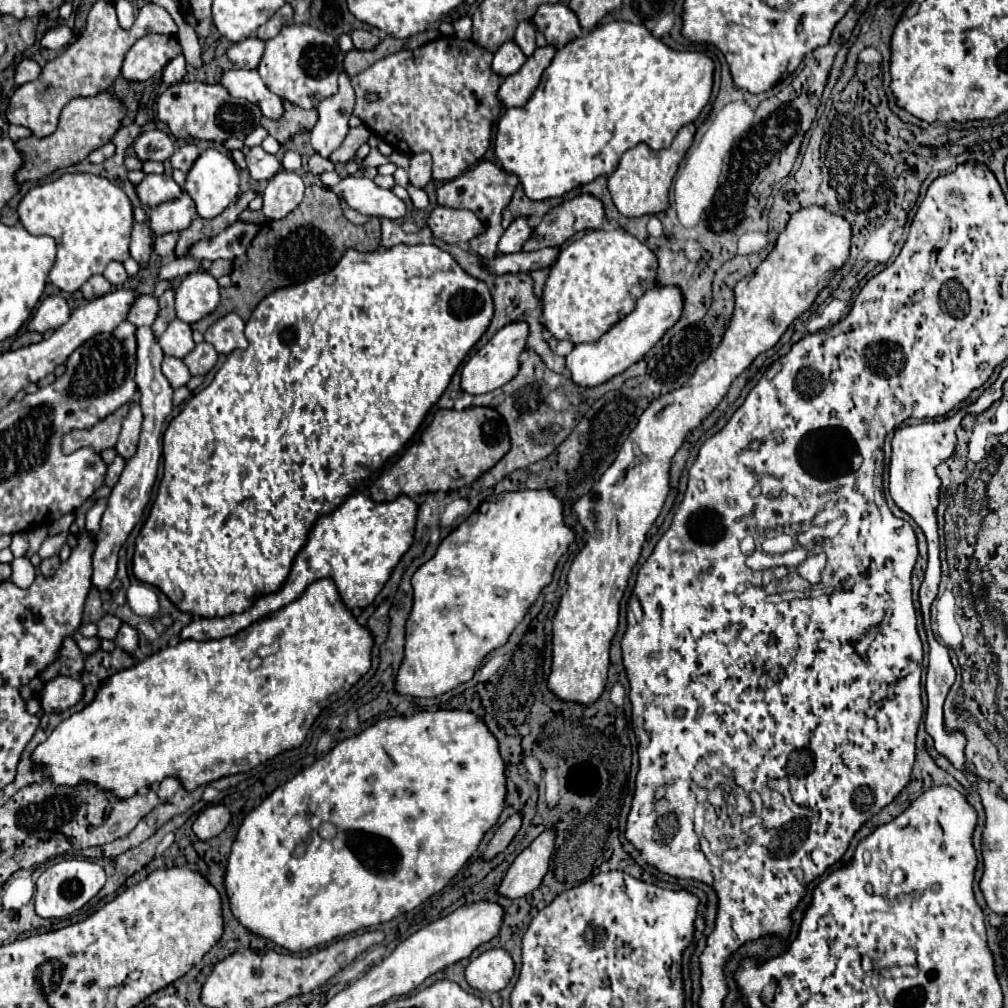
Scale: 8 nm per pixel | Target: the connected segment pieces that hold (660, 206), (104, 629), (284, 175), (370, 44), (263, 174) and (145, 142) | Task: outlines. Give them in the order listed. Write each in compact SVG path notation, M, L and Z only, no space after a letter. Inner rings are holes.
M683 127L679 129L669 149L653 151L649 145L639 143L629 151L625 151L617 169L609 177L609 193L619 213L625 217L641 217L641 215L655 215L665 211L669 207L669 189L673 183L673 177L691 143L693 143L693 133L687 127Z
M105 615L99 623L97 623L97 627L99 627L99 637L101 639L115 639L117 637L117 631L119 631L119 627L121 627L121 621L117 619L117 617L113 617L113 615Z
M279 171L263 191L263 213L269 221L283 219L303 199L303 179L291 171Z
M363 29L353 31L351 37L353 37L355 49L359 49L359 51L369 51L369 49L375 49L379 45L379 37L369 33L369 31L363 31Z
M253 147L251 153L247 155L247 169L253 179L261 181L261 179L271 179L281 169L281 163L275 155L265 153L261 147Z
M159 129L141 133L133 147L135 147L135 153L141 161L165 161L175 151L171 137Z

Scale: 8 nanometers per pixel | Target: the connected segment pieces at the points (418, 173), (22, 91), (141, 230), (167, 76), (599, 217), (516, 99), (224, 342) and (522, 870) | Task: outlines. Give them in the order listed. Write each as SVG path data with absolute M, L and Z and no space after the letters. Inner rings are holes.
M429 153L411 155L409 183L417 189L423 189L429 181L431 181L431 155Z
M97 1L87 15L87 25L81 37L73 45L69 45L59 57L47 61L37 81L25 83L13 93L7 109L7 121L23 127L27 125L27 129L31 129L35 137L51 135L57 129L61 109L75 97L93 97L107 91L121 73L121 63L125 53L131 49L131 45L137 39L149 33L161 33L161 35L177 33L177 25L173 17L161 5L155 3L143 5L137 13L133 29L125 31L117 23L115 7L107 1Z
M135 223L131 233L131 257L139 263L141 269L145 269L149 263L151 245L153 245L153 235L147 223Z
M179 55L175 61L171 61L171 63L165 67L165 71L163 71L163 81L165 81L167 85L179 83L179 81L187 75L185 65L187 65L187 63L185 63L185 57Z
M577 195L545 213L535 233L523 245L523 251L537 251L543 247L559 247L579 231L601 229L605 225L603 203L593 195Z
M551 47L537 49L517 73L509 75L503 81L503 85L497 91L497 99L503 103L503 107L507 107L507 109L523 107L529 101L529 97L535 93L535 89L541 81L543 71L551 63L553 55L555 55L555 49L551 49Z
M229 313L207 329L205 341L209 341L217 349L217 353L223 355L229 355L235 349L247 349L243 327L245 327L243 319L235 313Z
M549 827L515 857L505 879L499 885L499 893L509 899L517 899L535 891L549 869L553 847L555 827Z

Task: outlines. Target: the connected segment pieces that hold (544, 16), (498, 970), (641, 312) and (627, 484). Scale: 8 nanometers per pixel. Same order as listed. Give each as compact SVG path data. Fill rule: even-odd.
M563 3L541 5L533 17L533 23L537 31L545 35L547 43L553 45L555 49L565 47L567 43L571 43L583 33L575 13L571 13L571 9L567 9L567 5Z
M489 949L467 965L465 977L473 989L493 993L509 985L513 971L513 959L505 949Z
M655 285L653 289L643 293L643 297L637 301L635 311L615 323L607 333L601 335L599 341L575 345L575 349L567 355L567 371L571 373L571 379L583 387L595 387L623 373L645 357L645 353L667 333L667 329L671 329L679 321L681 313L681 289L677 285Z
M811 205L793 213L767 259L757 267L755 273L747 275L737 283L735 313L723 335L723 341L719 343L719 349L715 349L715 353L711 353L711 357L697 367L687 387L661 395L659 399L649 403L649 407L639 417L637 427L621 445L613 465L591 487L591 491L573 505L579 523L587 531L587 543L571 563L567 575L567 591L563 593L559 609L553 619L553 671L549 675L549 689L557 697L563 697L563 701L583 701L583 705L589 705L591 701L597 701L605 689L609 667L609 645L617 631L619 621L619 601L625 593L627 579L639 559L645 535L659 517L665 497L669 493L671 457L683 445L689 431L695 429L719 405L731 381L739 377L759 353L771 349L787 331L787 327L813 305L819 291L829 285L837 267L843 267L847 263L851 237L853 237L851 223L845 217L825 209L825 205Z

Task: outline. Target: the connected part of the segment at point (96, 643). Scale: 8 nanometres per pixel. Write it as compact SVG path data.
M89 637L89 639L77 641L77 645L79 645L79 649L81 649L85 655L91 655L91 653L95 653L95 651L101 649L101 639L99 639L99 637Z

